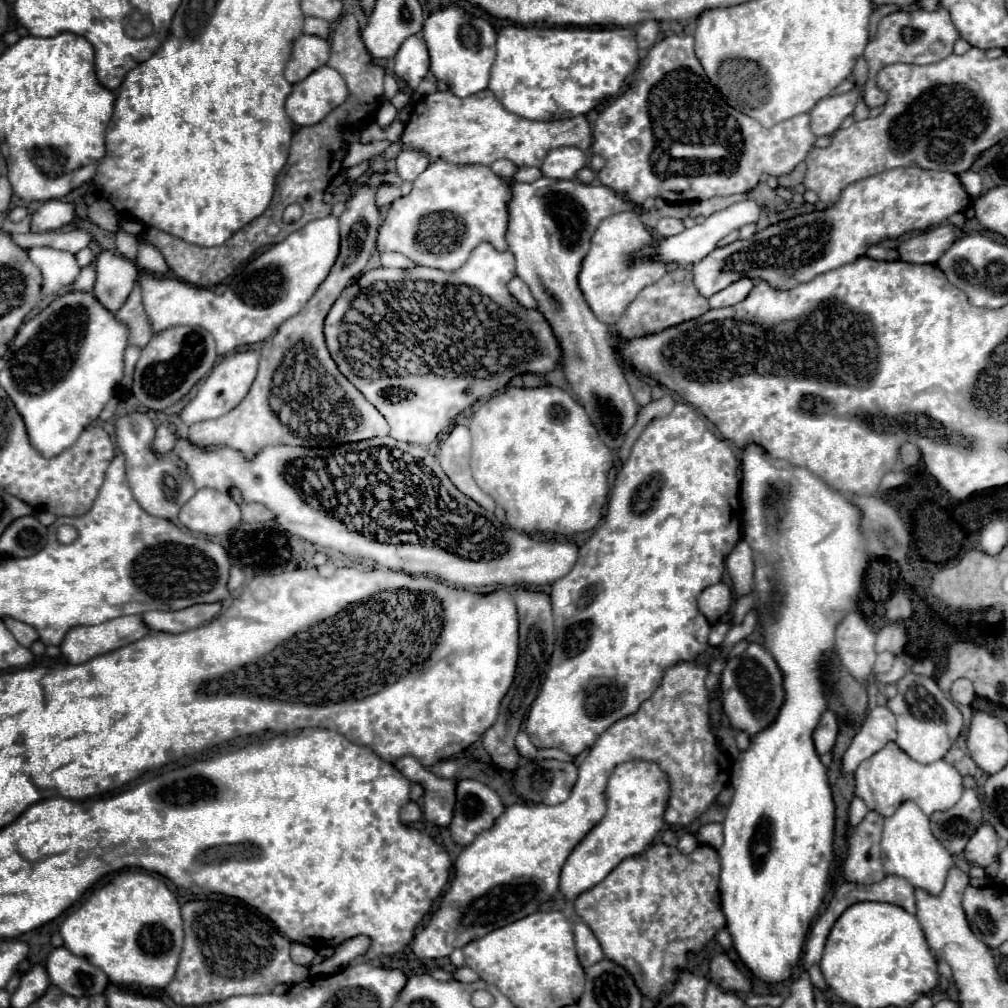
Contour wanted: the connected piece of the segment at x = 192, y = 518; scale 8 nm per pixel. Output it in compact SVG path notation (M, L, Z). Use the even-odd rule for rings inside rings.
M201 488L183 504L177 520L197 534L219 536L239 524L241 510L233 504L229 494L213 488Z

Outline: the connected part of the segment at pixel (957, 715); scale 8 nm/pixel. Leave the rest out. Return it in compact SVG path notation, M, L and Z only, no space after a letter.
M909 672L897 682L897 688L899 688L897 696L887 702L887 708L897 718L895 742L905 754L909 754L913 760L921 764L941 760L945 752L953 746L955 738L959 736L963 728L961 712L949 702L949 698L943 696L943 692L937 688L937 684L931 678L923 678L923 676Z

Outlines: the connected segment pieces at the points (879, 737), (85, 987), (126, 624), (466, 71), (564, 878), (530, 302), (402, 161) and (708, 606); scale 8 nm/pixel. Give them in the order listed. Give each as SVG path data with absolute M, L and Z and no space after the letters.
M877 706L869 710L863 726L861 738L853 738L851 746L843 754L841 770L853 774L861 760L873 756L873 752L881 750L889 740L895 740L895 720L893 714L885 706Z
M55 948L47 958L47 972L51 984L69 996L101 994L109 978L81 956L73 956L67 948Z
M121 616L97 626L71 628L59 648L69 664L83 664L93 656L131 644L145 634L149 634L149 628L139 616Z
M447 4L429 14L423 26L423 38L431 56L431 74L447 82L449 90L459 96L471 96L487 88L489 72L495 62L495 30L489 20L473 16L457 4Z
M645 760L623 762L611 772L605 788L605 798L607 798L605 816L573 848L561 870L559 888L567 900L573 900L581 892L599 884L621 860L637 856L645 848L649 848L657 832L665 826L663 814L669 800L669 780L667 774L655 762Z
M517 276L511 278L509 284L507 284L507 288L509 288L511 296L513 296L521 306L525 306L525 308L535 308L535 300L533 300L527 284L525 284L521 278L517 278Z
M401 150L395 162L397 174L409 182L413 182L429 166L429 158L419 150Z
M723 582L705 588L699 596L699 610L705 614L709 622L717 622L731 608L731 588Z

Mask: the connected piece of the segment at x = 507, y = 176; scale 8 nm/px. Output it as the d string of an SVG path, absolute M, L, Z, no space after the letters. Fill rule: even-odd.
M497 160L497 162L491 164L491 170L497 176L501 176L503 180L511 180L515 176L515 172L517 172L517 166L511 160Z

